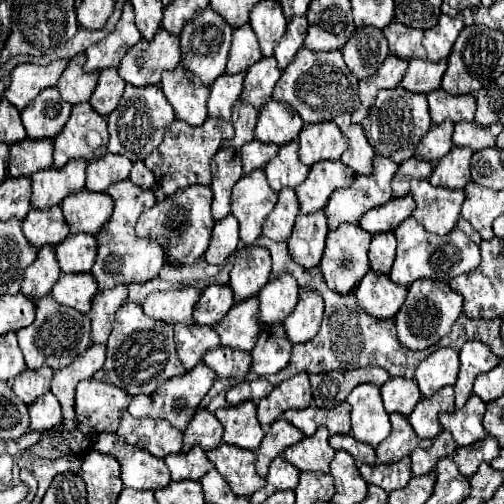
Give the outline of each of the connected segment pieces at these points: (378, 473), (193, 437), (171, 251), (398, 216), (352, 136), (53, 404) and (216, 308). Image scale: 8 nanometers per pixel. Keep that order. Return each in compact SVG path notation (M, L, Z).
M406 456L394 464L374 464L374 466L362 464L360 474L368 484L374 484L386 492L392 492L392 490L404 488L408 484L408 480L412 478L410 458Z
M198 410L188 428L184 430L182 452L188 452L194 444L200 444L204 450L212 450L222 444L222 426L208 410Z
M190 186L186 190L178 190L166 196L162 202L148 208L136 224L138 238L158 240L162 244L168 262L174 266L192 266L208 248L208 240L214 228L214 218L210 214L212 192L208 186Z
M406 194L402 198L392 198L382 208L372 208L370 212L366 212L366 216L362 216L358 226L362 226L372 236L380 232L394 232L398 224L402 224L402 220L412 216L414 208L416 208L416 202L412 194Z
M300 48L294 62L282 72L280 80L274 86L272 98L276 102L286 102L290 104L294 110L298 110L298 114L302 116L302 120L306 124L320 124L322 120L330 120L334 122L342 134L350 140L350 148L344 152L340 158L346 166L350 166L356 174L360 176L370 176L372 168L372 160L376 156L374 148L370 148L362 126L354 124L352 112L358 110L360 104L360 96L358 96L358 78L354 78L354 74L348 70L348 66L344 64L344 58L338 50L332 52L312 52L308 48Z
M52 392L34 402L28 408L28 412L30 412L30 432L46 432L62 422L60 402Z
M208 286L194 306L194 322L200 326L218 324L234 306L234 294L228 286Z

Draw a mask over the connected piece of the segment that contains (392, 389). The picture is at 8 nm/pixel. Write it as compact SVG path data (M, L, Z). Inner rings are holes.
M390 378L382 388L382 402L386 412L398 412L402 416L410 416L420 400L420 388L414 380L408 378Z

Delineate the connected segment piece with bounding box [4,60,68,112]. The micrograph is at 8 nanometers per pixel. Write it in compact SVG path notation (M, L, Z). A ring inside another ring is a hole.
M56 60L46 66L38 66L38 64L16 66L12 70L12 84L4 92L6 100L22 112L44 88L56 86L66 64L68 64L66 60Z

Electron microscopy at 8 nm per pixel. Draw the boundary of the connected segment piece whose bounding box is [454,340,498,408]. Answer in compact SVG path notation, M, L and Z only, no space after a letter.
M470 340L460 348L460 374L458 374L458 382L454 384L456 408L462 408L464 402L472 396L474 380L484 372L490 372L496 364L498 358L482 342Z

